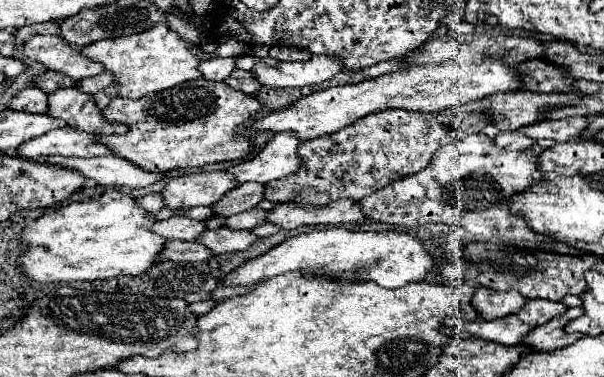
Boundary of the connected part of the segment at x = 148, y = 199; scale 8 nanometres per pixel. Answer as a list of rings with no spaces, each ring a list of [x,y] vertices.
[[[149,193],[145,197],[139,197],[137,201],[141,207],[145,207],[151,213],[157,213],[159,209],[163,209],[163,195],[161,193]]]

